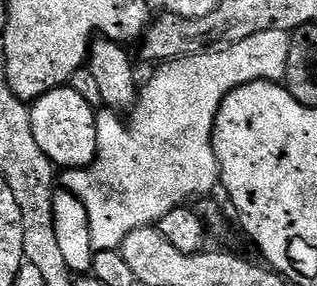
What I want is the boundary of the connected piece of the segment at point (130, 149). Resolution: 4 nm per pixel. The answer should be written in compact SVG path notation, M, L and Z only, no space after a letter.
M272 30L271 32L255 32L255 36L247 36L247 40L239 40L239 44L229 46L225 50L216 50L210 54L196 54L190 58L177 58L174 62L166 62L158 65L157 70L149 79L144 79L143 85L140 87L137 100L133 103L128 111L129 126L121 123L122 115L108 108L102 109L97 116L97 159L94 160L87 168L79 170L62 169L59 174L59 182L64 189L70 194L74 194L81 203L83 208L87 208L87 220L91 228L91 244L94 251L98 250L120 250L123 240L127 240L127 236L131 232L135 232L144 226L151 226L160 223L163 216L167 216L167 212L171 212L177 206L184 206L190 200L188 198L200 199L202 196L209 196L213 189L219 186L219 171L217 168L217 157L213 151L213 125L217 119L219 108L223 104L223 100L235 88L239 88L243 84L251 84L252 82L281 82L287 72L287 52L289 51L289 34L284 30Z

